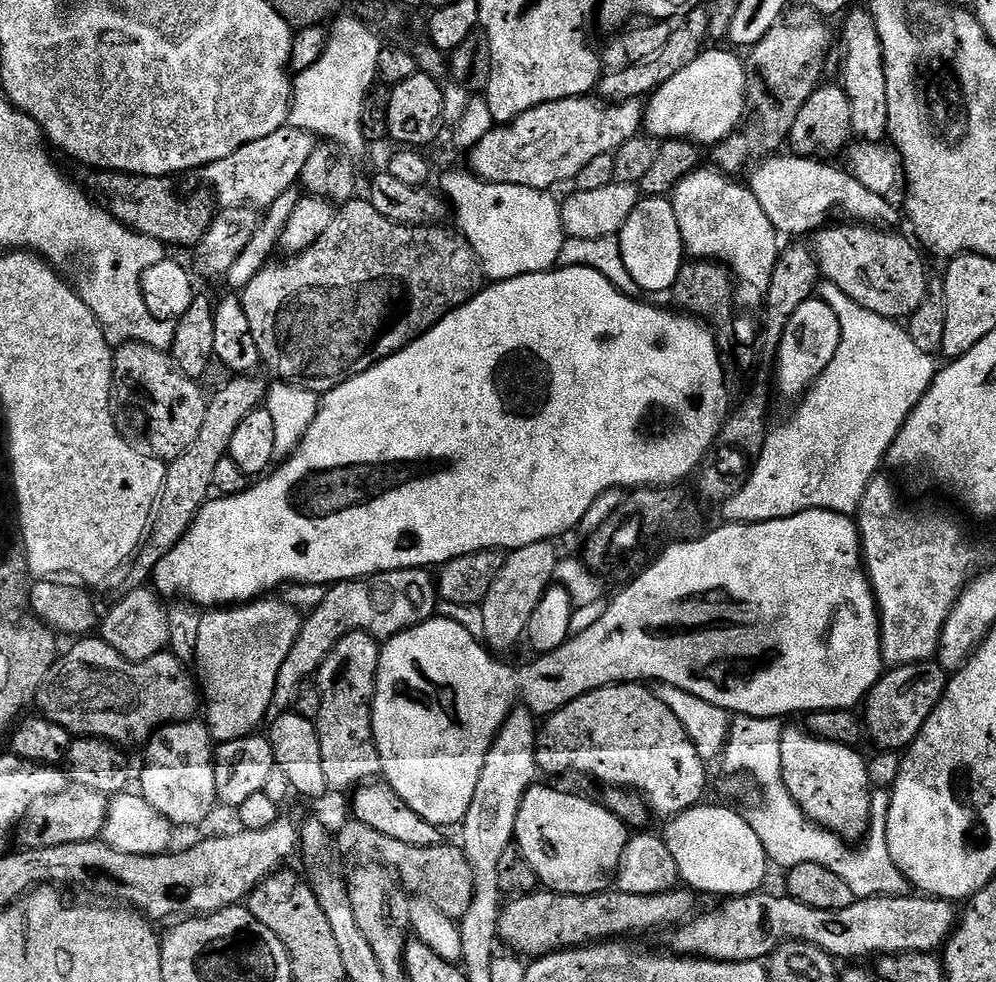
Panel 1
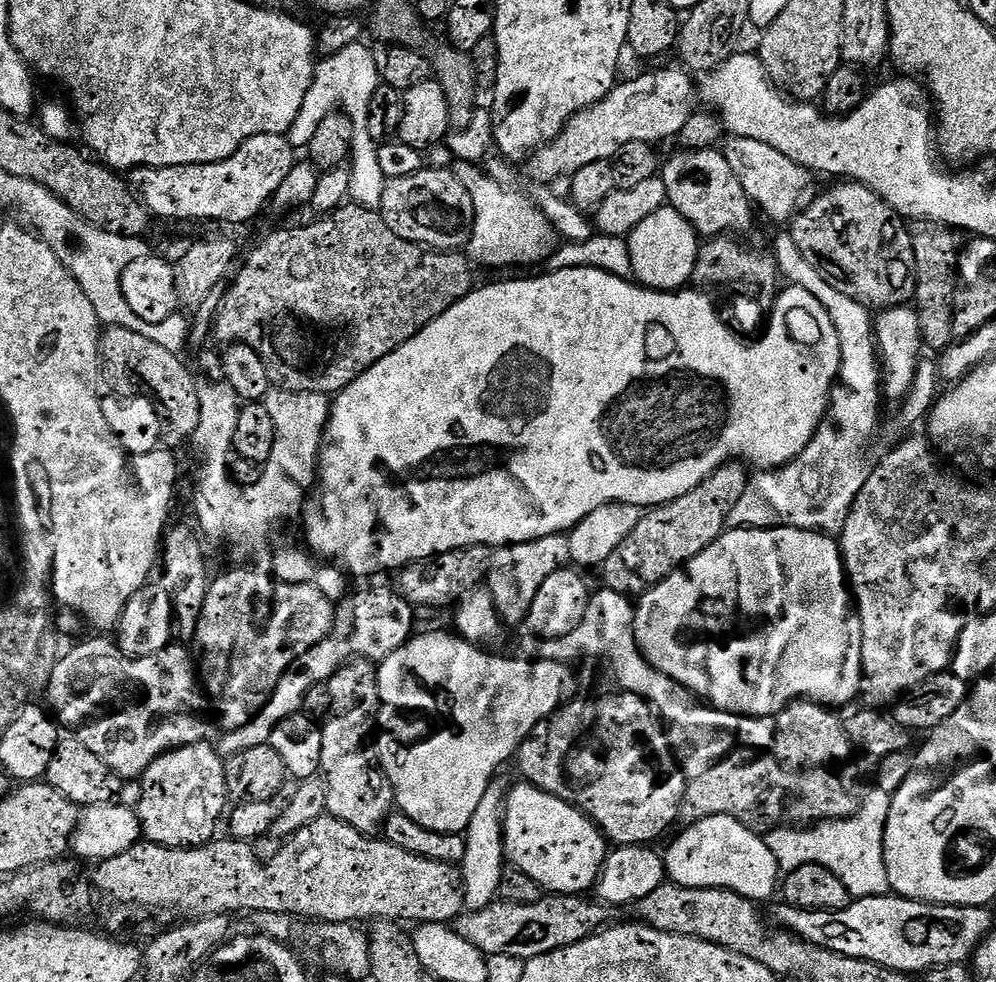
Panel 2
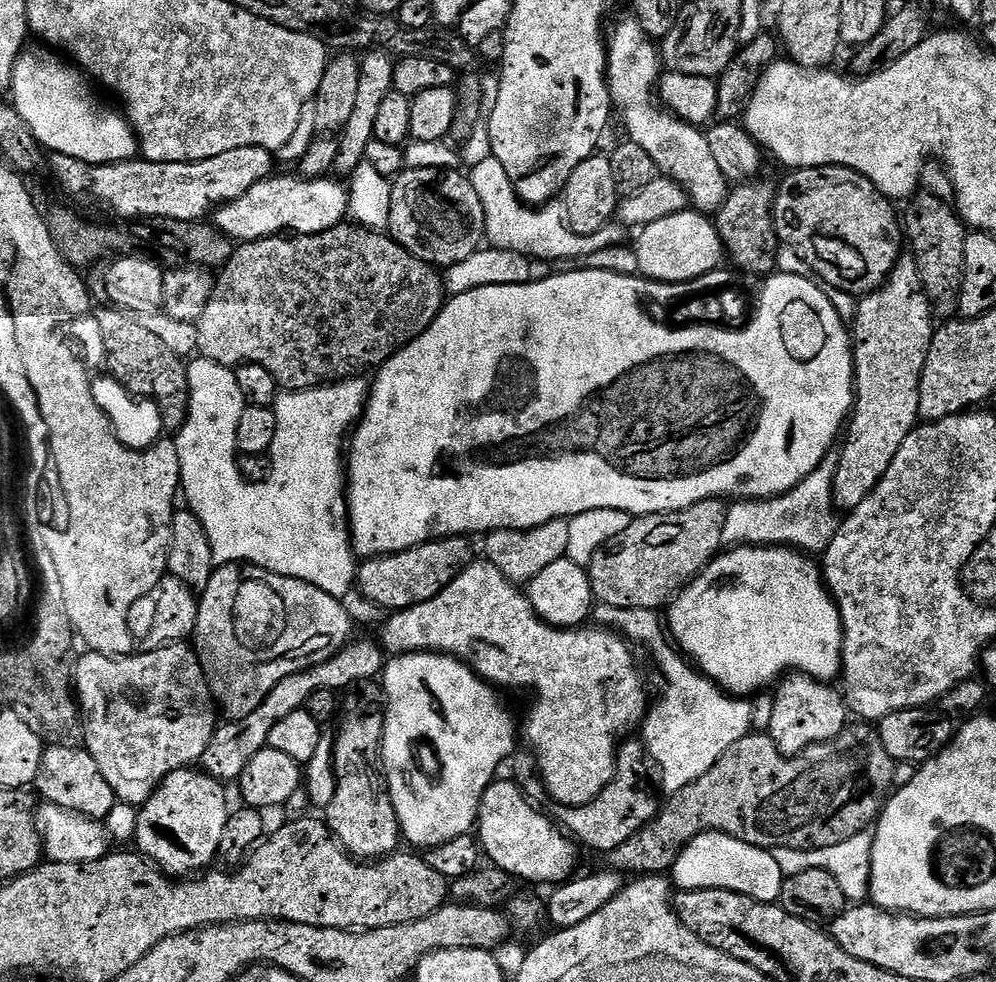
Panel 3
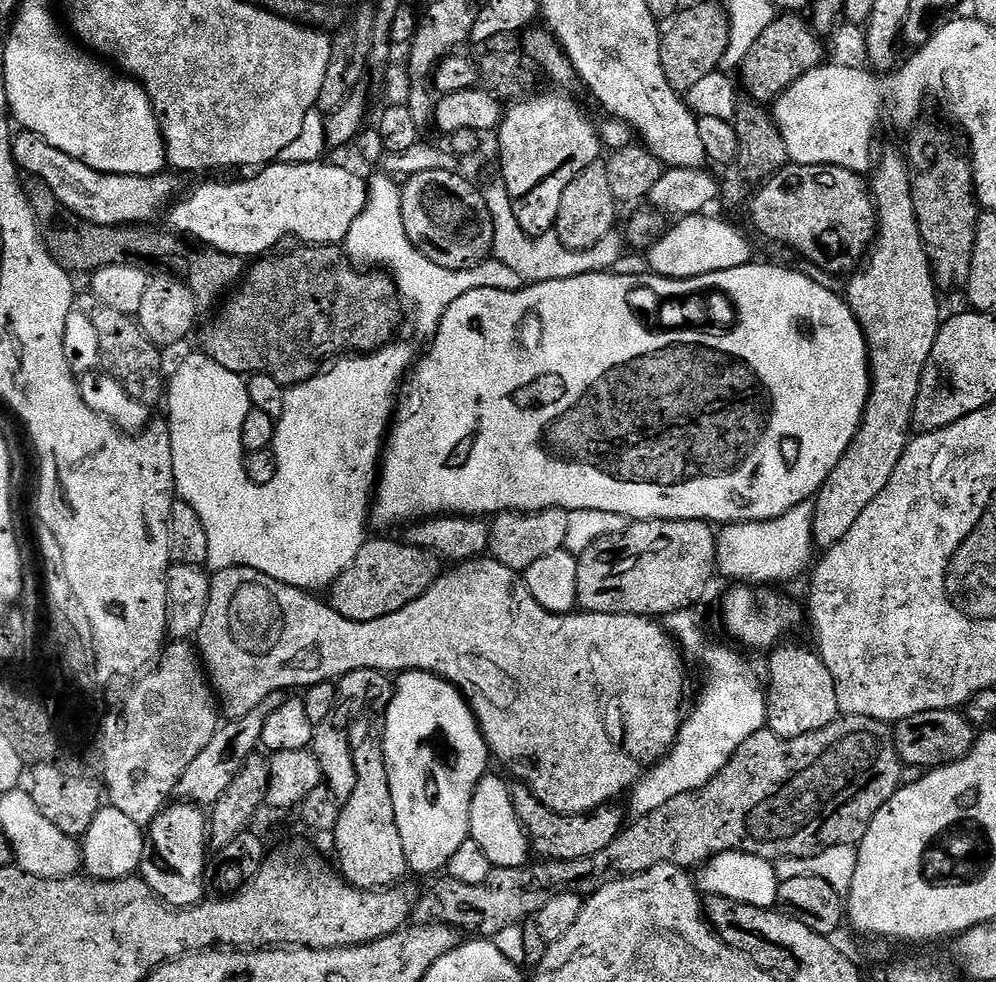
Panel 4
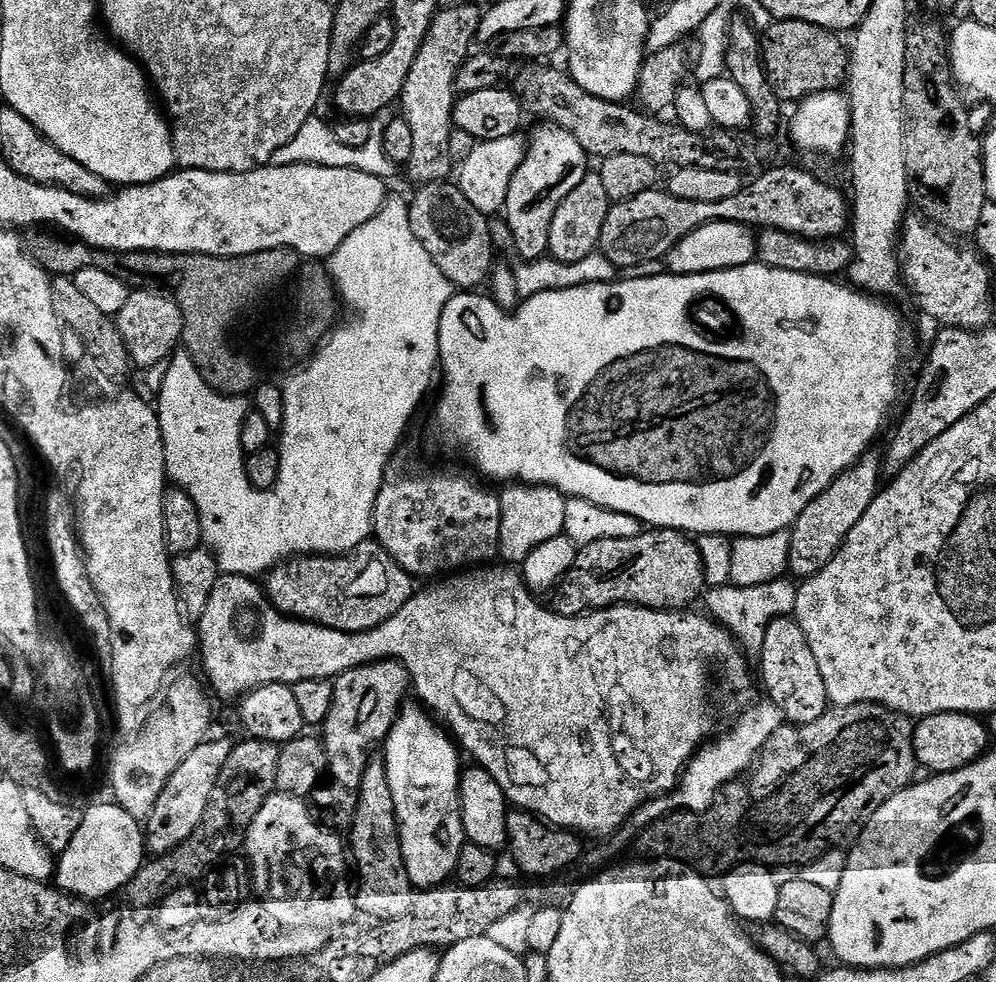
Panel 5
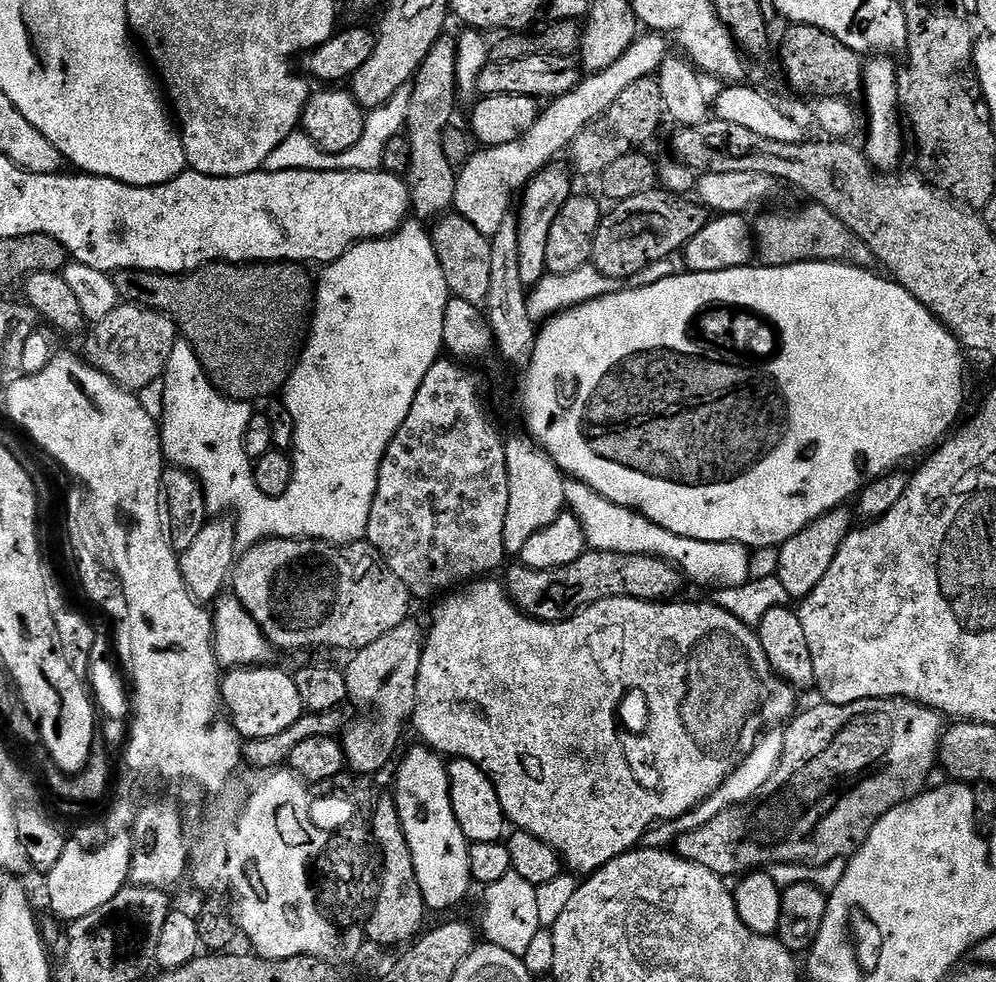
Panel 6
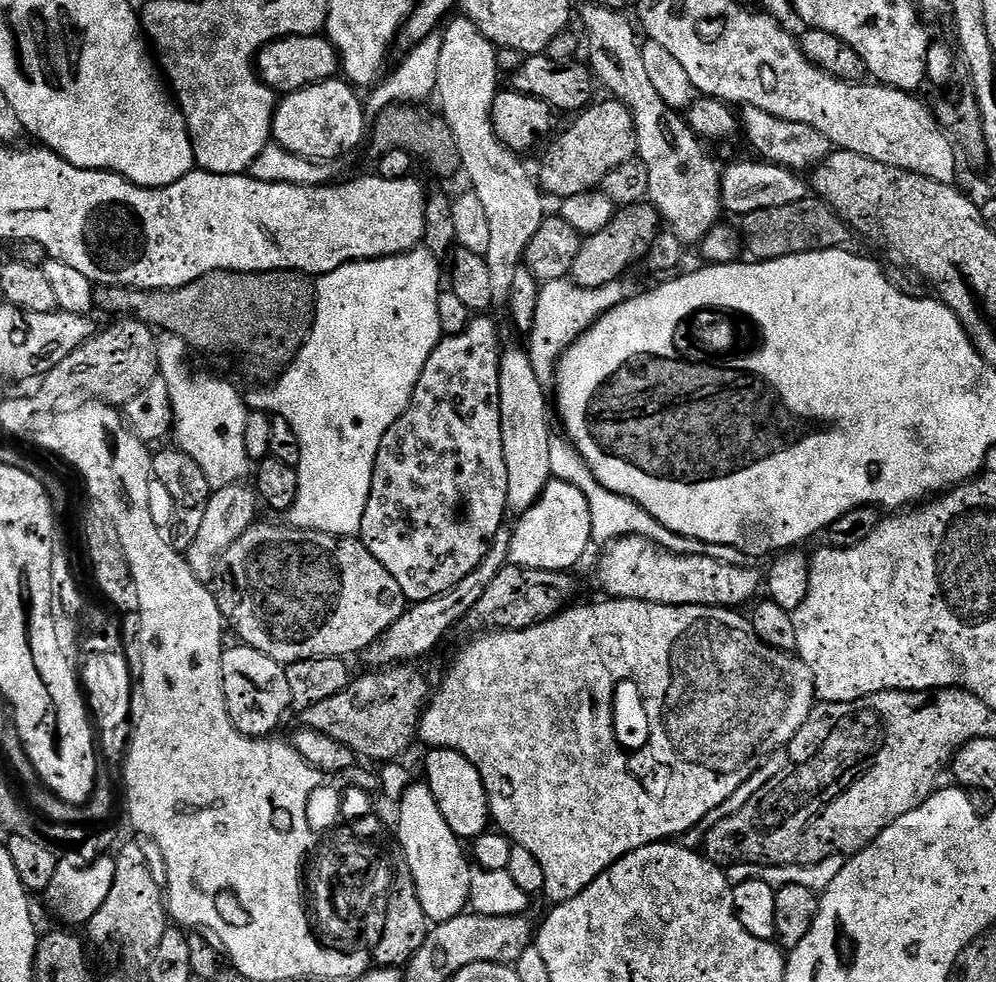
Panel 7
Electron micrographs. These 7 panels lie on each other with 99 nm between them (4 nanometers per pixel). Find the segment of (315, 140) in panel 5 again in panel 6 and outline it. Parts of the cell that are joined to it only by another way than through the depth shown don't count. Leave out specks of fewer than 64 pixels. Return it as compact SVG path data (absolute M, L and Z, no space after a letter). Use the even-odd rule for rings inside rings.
M410 86L398 90L390 102L381 107L373 108L364 117L364 133L350 150L341 152L327 152L322 150L302 130L297 130L288 135L274 150L270 150L270 158L266 158L263 171L281 172L282 170L314 170L315 172L378 172L382 169L382 155L386 150L386 142L394 135L392 128L392 114L406 116L410 108Z

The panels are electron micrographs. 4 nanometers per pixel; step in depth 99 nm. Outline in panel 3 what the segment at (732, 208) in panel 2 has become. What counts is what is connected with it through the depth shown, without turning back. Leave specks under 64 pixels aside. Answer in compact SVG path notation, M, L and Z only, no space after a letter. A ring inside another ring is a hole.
M628 18L622 21L613 32L611 29L606 40L606 47L608 49L608 92L612 95L612 103L619 119L620 116L624 119L624 128L628 131L627 139L633 144L642 146L642 150L646 150L646 154L654 158L659 175L668 176L684 187L691 207L695 211L715 214L724 204L724 199L728 197L730 181L726 178L726 174L722 174L722 169L710 150L707 135L697 125L679 120L667 108L654 102L654 89L662 75L662 56L652 37L646 34L646 30L642 30L642 26L635 18Z

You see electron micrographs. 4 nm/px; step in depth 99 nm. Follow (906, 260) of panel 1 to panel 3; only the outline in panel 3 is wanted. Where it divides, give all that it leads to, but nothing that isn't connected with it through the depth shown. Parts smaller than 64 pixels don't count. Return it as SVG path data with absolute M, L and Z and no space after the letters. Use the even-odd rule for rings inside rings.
M840 164L798 168L787 173L784 181L779 181L776 190L776 205L772 207L772 217L781 245L792 248L806 266L816 271L817 277L828 288L848 292L853 298L863 298L875 292L888 281L888 275L902 255L906 237L902 231L902 220L894 209L893 201L882 195L878 186L870 182L858 170L843 168Z

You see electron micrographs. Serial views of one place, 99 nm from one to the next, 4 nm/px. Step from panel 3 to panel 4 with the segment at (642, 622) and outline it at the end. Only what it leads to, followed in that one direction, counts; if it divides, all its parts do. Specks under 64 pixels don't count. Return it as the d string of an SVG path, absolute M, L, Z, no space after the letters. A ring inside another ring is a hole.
M699 607L678 610L674 614L663 617L662 627L673 640L680 646L684 653L685 661L696 664L704 664L704 689L700 692L700 697L696 700L696 705L691 705L690 711L685 715L681 725L680 733L677 734L675 742L671 748L659 757L651 765L652 768L640 781L635 781L631 789L632 796L632 816L639 818L658 810L658 806L666 806L670 798L678 798L678 794L687 792L696 792L702 786L709 784L730 762L730 758L750 738L750 734L765 731L768 722L768 697L766 695L765 685L762 683L762 676L755 672L748 665L748 660L743 656L743 651L737 650L731 643L719 644L710 633L707 632L708 616L700 612Z

